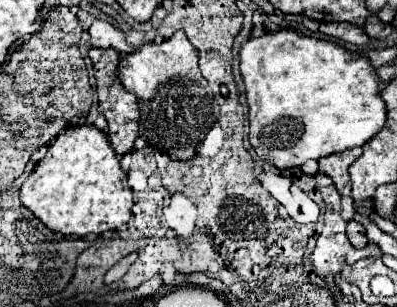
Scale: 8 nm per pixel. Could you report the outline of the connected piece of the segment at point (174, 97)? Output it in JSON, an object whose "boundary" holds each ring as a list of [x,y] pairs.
{"boundary":[[[177,31],[173,37],[165,39],[161,45],[149,43],[125,55],[119,61],[119,79],[125,85],[125,89],[135,91],[139,99],[139,107],[141,107],[139,135],[147,141],[147,145],[169,157],[177,157],[181,161],[193,159],[197,145],[205,139],[209,129],[217,123],[217,109],[213,109],[213,99],[211,99],[213,91],[199,71],[197,49],[189,43],[187,35],[183,31]]]}

